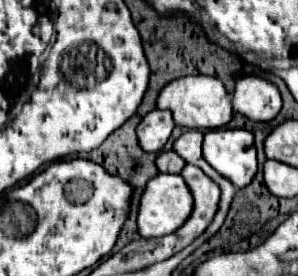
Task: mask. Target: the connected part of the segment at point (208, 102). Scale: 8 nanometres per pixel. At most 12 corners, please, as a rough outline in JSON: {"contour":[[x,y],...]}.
{"contour":[[170,81],[156,107],[188,129],[218,129],[234,117],[222,81]]}

